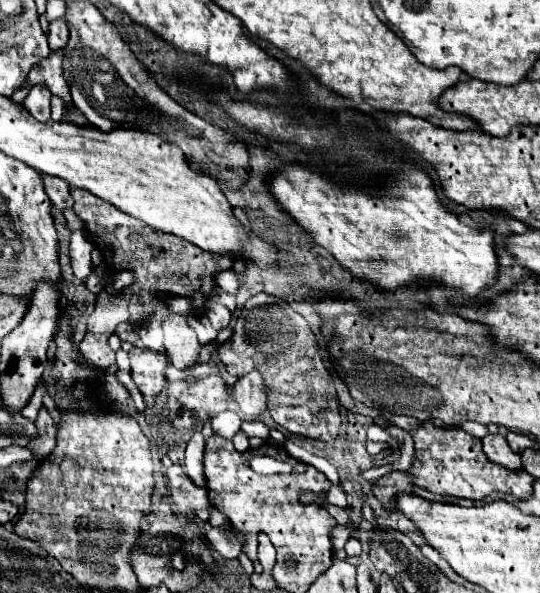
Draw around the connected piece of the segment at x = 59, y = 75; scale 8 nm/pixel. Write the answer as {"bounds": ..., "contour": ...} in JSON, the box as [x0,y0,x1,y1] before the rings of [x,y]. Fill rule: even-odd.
{"bounds":[37,52,73,110],"contour":[[[51,52],[47,62],[37,68],[37,84],[45,84],[53,96],[59,96],[67,110],[73,110],[73,100],[69,94],[67,80],[63,76],[63,52]],[[41,72],[41,74],[39,74]]]}

